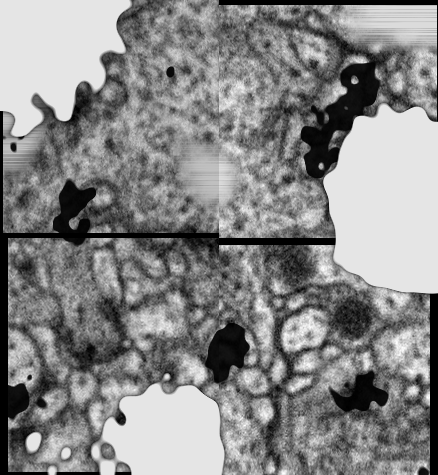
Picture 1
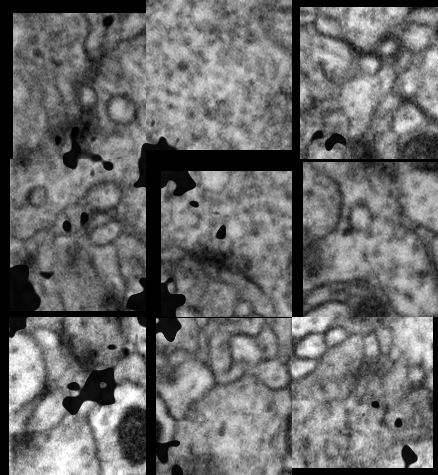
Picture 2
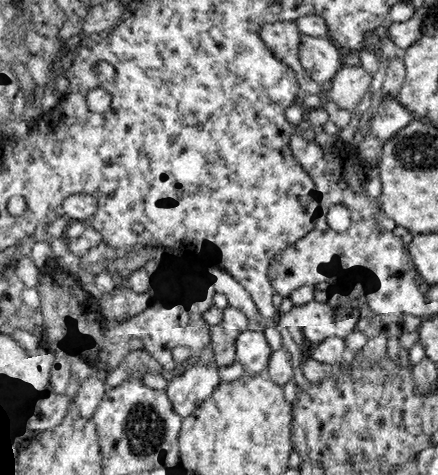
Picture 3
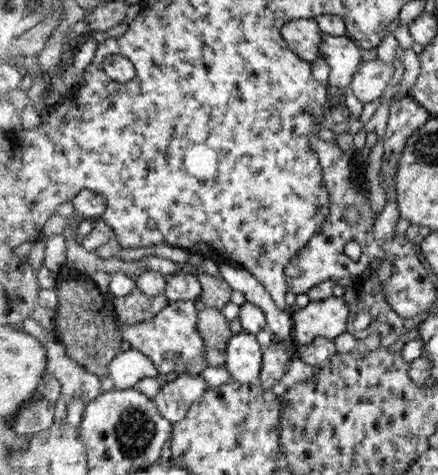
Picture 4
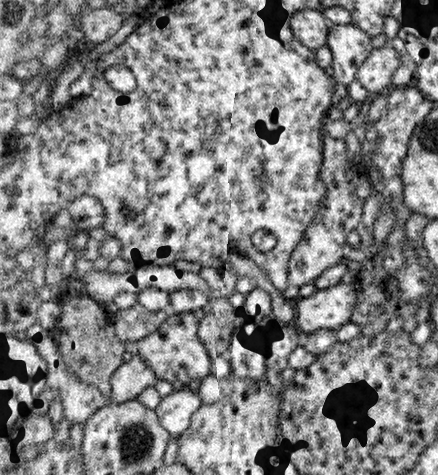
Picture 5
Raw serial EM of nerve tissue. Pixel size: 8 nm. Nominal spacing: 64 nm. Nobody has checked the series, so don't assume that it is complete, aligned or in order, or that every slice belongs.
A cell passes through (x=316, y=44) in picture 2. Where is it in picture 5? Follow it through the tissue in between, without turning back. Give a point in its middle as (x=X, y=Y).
(x=351, y=45)

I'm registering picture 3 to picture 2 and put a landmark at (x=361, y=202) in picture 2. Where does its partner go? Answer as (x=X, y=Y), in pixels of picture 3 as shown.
(x=339, y=202)

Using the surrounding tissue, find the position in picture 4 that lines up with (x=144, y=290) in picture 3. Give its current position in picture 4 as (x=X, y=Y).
(x=156, y=287)

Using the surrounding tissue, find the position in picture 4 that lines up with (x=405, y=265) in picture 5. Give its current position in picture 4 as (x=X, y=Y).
(x=404, y=276)

